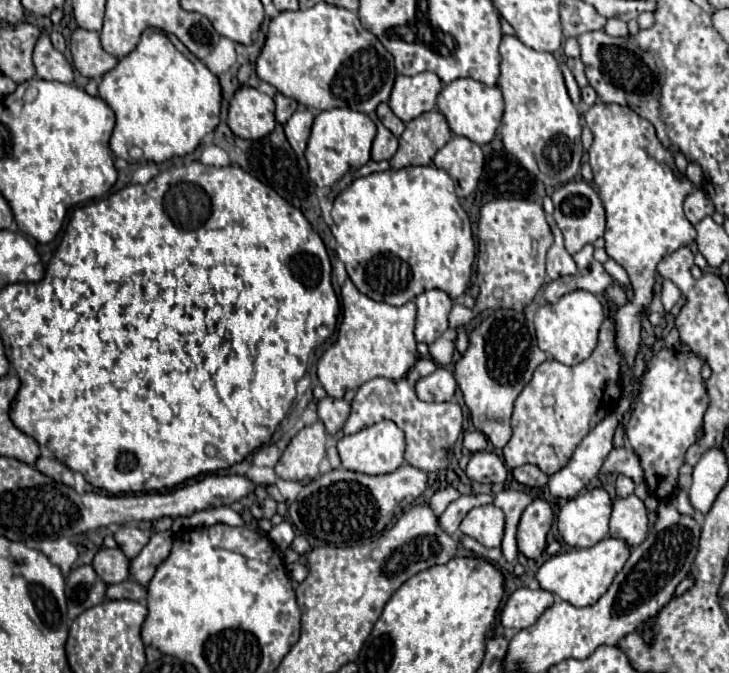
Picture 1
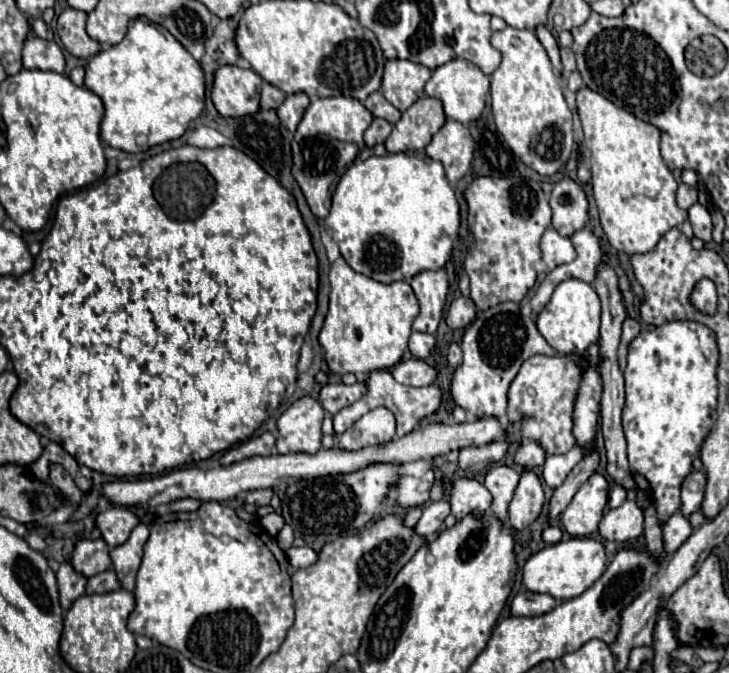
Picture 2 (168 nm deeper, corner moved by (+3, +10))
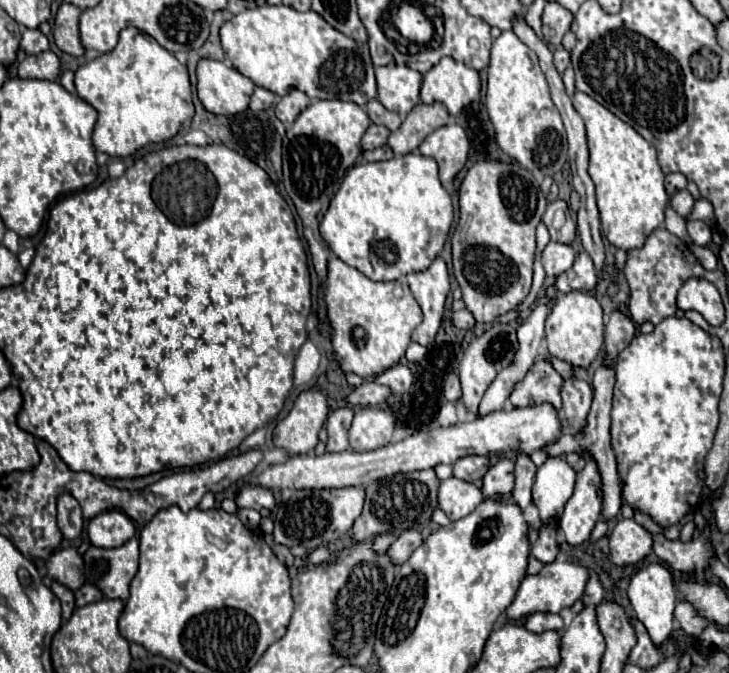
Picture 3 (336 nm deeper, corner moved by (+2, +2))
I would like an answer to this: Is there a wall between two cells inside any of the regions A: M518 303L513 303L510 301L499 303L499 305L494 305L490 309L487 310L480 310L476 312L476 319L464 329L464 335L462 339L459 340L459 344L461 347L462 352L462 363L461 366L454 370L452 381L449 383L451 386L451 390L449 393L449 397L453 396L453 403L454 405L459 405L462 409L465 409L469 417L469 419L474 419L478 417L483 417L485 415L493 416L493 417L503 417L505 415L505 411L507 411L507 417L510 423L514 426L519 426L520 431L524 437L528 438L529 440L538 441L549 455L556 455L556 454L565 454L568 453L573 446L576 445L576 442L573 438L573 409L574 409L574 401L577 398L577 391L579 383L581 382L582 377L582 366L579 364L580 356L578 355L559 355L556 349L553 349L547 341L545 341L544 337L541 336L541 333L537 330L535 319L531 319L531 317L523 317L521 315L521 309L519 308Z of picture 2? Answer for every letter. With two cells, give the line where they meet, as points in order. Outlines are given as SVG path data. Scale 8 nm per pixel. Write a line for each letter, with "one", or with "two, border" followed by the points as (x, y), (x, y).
A: two, border (558, 355), (533, 354), (519, 367), (508, 387), (507, 410)

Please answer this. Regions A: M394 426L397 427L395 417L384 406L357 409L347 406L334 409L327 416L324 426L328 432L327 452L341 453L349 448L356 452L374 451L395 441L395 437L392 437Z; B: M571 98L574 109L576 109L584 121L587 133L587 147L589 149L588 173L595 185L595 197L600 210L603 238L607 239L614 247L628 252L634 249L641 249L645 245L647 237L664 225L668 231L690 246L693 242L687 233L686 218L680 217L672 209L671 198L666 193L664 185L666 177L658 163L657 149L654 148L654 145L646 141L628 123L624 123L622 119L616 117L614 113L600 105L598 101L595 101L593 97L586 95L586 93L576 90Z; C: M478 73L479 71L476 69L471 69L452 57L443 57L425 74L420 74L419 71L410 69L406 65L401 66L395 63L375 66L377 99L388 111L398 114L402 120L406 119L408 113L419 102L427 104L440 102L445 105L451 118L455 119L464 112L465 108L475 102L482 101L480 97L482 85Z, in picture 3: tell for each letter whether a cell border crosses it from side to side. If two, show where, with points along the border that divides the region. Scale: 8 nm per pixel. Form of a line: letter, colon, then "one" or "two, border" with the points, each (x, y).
A: two, border (356, 409), (347, 430), (349, 447)
B: two, border (669, 202), (663, 211), (665, 216), (663, 224)
C: two, border (423, 74), (419, 88), (419, 99), (421, 101)

